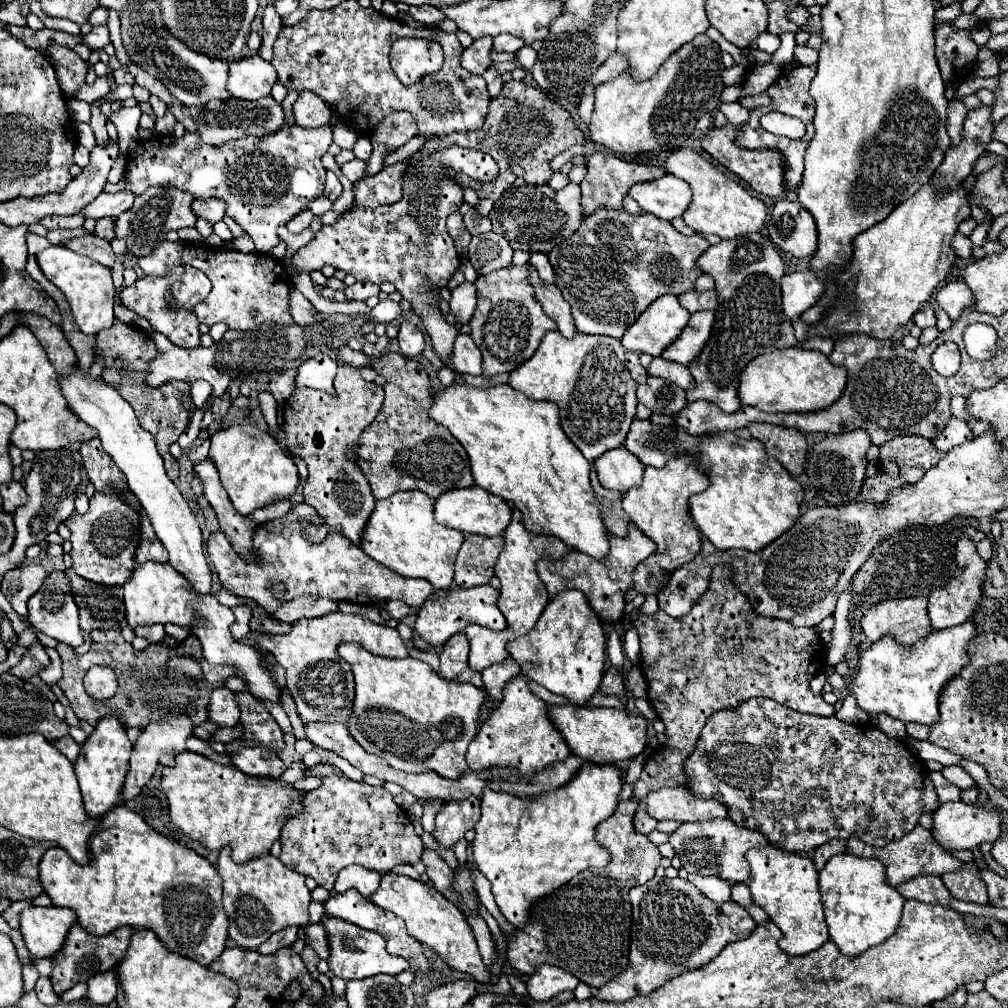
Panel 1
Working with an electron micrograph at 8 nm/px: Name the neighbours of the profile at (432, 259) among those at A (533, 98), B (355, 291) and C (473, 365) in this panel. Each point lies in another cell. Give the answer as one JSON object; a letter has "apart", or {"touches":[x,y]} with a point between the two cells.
{"A":{"touches":[462,172]},"B":{"touches":[369,280]},"C":{"touches":[451,350]}}

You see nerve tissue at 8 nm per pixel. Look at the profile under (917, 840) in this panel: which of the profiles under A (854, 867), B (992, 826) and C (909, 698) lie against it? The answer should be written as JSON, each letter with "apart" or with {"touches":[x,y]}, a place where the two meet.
{"A":{"touches":[877,859]},"B":{"touches":[937,842]},"C":"apart"}

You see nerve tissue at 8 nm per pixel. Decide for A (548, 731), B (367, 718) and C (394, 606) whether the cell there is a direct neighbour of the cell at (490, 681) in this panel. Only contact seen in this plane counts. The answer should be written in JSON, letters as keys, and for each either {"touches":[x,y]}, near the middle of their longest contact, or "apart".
{"A":{"touches":[505,684]},"B":{"touches":[487,696]},"C":"apart"}

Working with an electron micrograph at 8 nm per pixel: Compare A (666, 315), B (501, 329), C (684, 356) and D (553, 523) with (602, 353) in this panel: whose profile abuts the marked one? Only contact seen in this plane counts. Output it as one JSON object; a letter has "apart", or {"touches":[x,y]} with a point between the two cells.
{"A":{"touches":[623,345]},"B":{"touches":[535,350]},"C":"apart","D":{"touches":[559,418]}}

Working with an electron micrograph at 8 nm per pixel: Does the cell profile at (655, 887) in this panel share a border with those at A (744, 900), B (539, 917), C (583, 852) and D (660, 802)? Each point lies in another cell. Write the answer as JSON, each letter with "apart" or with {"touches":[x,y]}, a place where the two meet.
{"A":{"touches":[739,903]},"B":{"touches":[630,934]},"C":"apart","D":"apart"}

